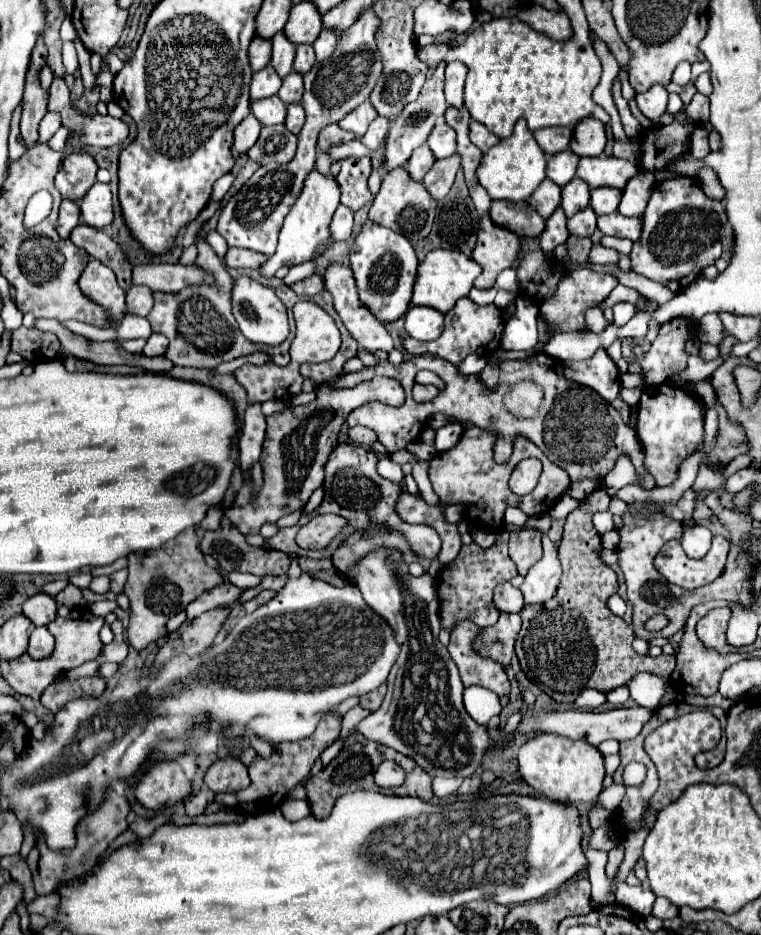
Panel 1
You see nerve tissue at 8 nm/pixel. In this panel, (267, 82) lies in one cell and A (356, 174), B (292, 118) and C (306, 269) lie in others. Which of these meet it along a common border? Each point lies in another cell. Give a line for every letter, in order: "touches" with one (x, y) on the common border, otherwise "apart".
A: apart
B: apart
C: apart

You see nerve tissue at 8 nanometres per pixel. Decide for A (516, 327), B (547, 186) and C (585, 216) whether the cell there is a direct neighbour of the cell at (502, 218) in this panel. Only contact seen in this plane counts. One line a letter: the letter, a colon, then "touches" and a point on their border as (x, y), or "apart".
A: apart
B: touches (536, 211)
C: apart

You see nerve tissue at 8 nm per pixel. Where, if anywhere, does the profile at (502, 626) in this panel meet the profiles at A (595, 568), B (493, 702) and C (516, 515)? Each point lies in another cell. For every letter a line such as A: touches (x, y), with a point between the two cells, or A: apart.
A: touches (517, 635)
B: apart
C: apart

